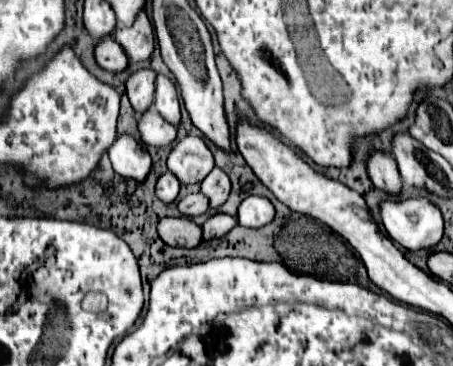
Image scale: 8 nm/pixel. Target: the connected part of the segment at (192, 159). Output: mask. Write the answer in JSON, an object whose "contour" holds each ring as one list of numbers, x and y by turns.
{"contour":[[186,135,172,149,168,169,182,185,192,185,200,183,214,169,214,159,202,137]]}

